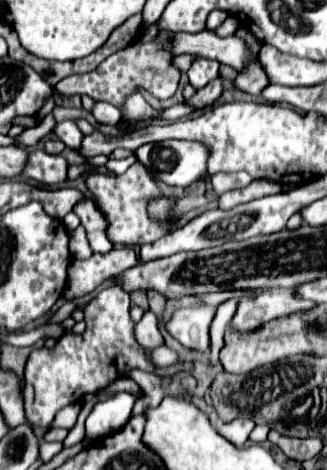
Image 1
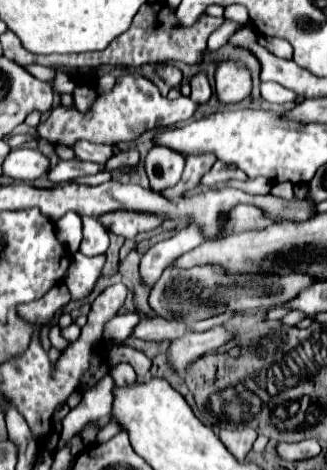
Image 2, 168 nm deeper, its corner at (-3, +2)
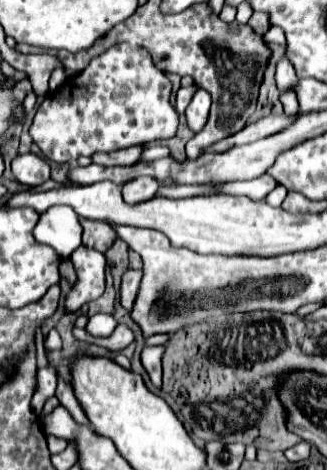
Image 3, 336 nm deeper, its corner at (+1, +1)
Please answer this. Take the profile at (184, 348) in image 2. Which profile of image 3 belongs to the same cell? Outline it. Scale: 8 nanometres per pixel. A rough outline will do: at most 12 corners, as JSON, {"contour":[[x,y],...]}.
{"contour":[[163,346],[143,348],[141,364],[161,386]]}

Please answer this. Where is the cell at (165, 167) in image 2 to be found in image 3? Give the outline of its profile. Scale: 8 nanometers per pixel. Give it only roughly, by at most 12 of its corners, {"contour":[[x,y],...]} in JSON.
{"contour":[[139,176],[123,184],[121,196],[129,204],[153,198],[157,180]]}

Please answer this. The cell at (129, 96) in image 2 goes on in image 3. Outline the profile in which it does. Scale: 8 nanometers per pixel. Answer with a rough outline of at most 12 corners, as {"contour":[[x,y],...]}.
{"contour":[[121,42],[39,104],[29,134],[69,162],[167,140],[171,82]]}

